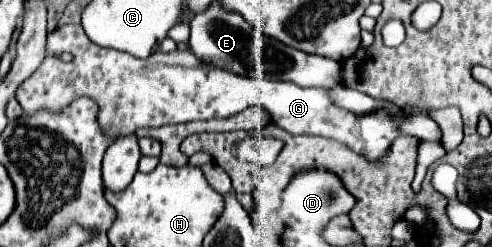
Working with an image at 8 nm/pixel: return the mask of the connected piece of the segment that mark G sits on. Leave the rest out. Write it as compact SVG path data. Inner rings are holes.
M68 24L60 26L54 32L48 34L48 58L42 62L42 66L28 78L24 80L18 90L16 90L16 100L24 108L26 114L34 114L40 108L46 110L60 110L68 106L74 98L80 96L90 96L98 102L100 106L100 124L104 130L112 136L122 136L122 134L134 134L136 128L140 126L164 126L164 124L180 124L180 122L192 122L192 120L210 120L210 118L228 118L232 114L238 114L250 106L262 106L270 120L284 128L290 134L310 134L310 136L322 136L336 140L356 154L364 156L366 160L376 160L382 158L392 140L398 136L396 126L392 126L392 120L384 112L376 112L372 116L354 116L348 114L346 110L340 110L328 102L328 96L324 88L300 88L292 82L276 82L276 80L264 80L264 78L248 78L248 76L238 76L232 74L224 68L216 68L212 64L200 62L194 58L192 52L188 50L174 50L174 52L154 52L148 58L132 58L130 54L118 52L118 50L108 50L92 44L88 36L84 34L82 26L78 24ZM58 52L70 52L74 54L74 60L70 64L64 64L56 58Z

